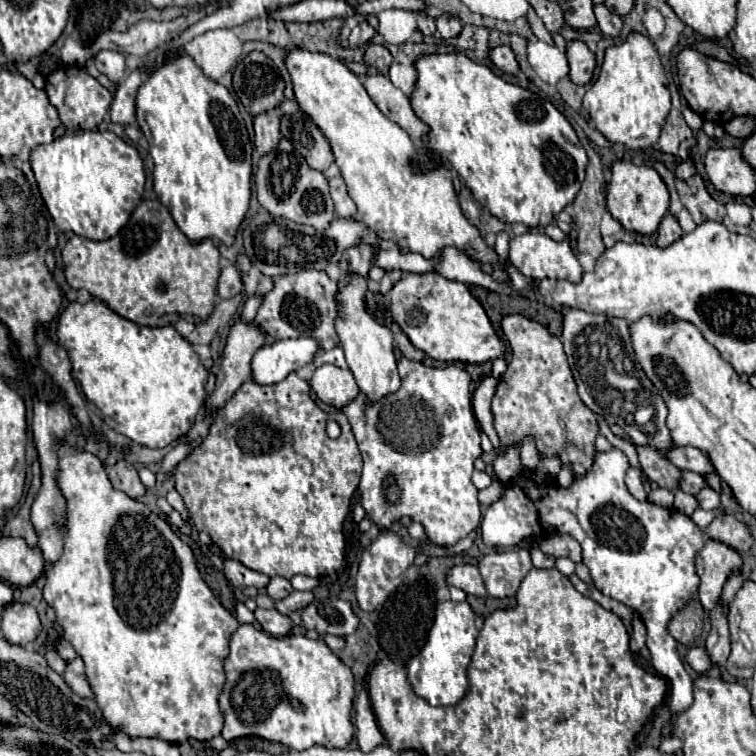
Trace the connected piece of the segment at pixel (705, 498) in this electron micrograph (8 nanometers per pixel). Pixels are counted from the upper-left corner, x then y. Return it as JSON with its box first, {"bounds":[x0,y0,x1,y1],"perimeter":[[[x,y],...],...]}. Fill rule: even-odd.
{"bounds":[697,487,721,509],"perimeter":[[[705,487],[701,489],[701,493],[697,493],[697,501],[699,501],[699,507],[703,509],[719,509],[721,501],[719,501],[719,493],[715,493],[711,487]]]}

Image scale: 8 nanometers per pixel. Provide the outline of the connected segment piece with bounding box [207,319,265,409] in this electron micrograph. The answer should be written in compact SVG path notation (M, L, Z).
M239 319L233 323L221 357L221 371L217 373L217 389L211 397L207 397L209 407L223 407L229 397L251 377L251 359L263 343L265 331L261 331L255 321L245 323Z

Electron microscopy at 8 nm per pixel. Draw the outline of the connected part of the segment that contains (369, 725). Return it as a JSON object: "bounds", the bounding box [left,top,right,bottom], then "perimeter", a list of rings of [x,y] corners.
{"bounds":[355,689,383,751],"perimeter":[[[361,689],[355,702],[355,730],[357,730],[357,743],[361,751],[373,751],[377,745],[383,743],[383,735],[377,727],[377,719],[373,712],[369,692]]]}

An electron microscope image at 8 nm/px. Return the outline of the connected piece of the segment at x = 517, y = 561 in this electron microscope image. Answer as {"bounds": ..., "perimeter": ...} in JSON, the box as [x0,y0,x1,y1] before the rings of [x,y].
{"bounds":[479,549,533,597],"perimeter":[[[515,549],[503,552],[496,552],[490,555],[485,555],[479,559],[479,571],[483,575],[485,587],[489,591],[491,597],[513,597],[519,589],[521,579],[533,569],[531,563],[531,555],[529,549]]]}

